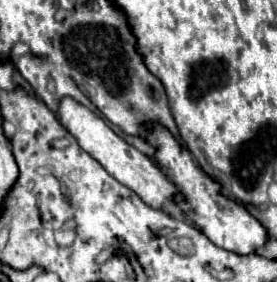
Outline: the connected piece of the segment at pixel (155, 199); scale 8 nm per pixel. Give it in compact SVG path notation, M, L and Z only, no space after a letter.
M60 99L56 117L60 117L62 127L78 141L78 145L92 155L116 181L120 181L122 185L126 185L128 189L132 189L144 203L148 203L150 207L162 209L164 199L172 199L172 195L178 191L164 175L164 171L160 167L154 165L154 161L146 155L142 155L136 147L128 145L120 135L116 135L110 125L98 117L94 111L90 111L88 107L84 107L82 103L78 103L76 99Z

